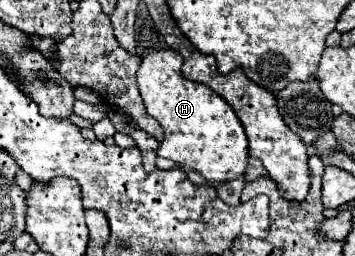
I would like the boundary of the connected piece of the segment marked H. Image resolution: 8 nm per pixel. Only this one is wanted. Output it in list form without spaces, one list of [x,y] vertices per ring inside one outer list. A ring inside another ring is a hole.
[[[160,49],[160,51],[148,53],[142,59],[142,65],[138,69],[138,89],[140,89],[140,95],[144,99],[146,111],[164,129],[164,141],[160,143],[158,155],[172,159],[176,165],[182,165],[182,167],[188,167],[188,169],[202,173],[210,183],[222,183],[222,181],[230,181],[230,179],[244,175],[250,153],[248,153],[246,133],[244,133],[242,125],[238,123],[236,113],[210,87],[184,79],[182,73],[180,73],[180,67],[182,67],[182,55],[178,55],[172,49]]]

